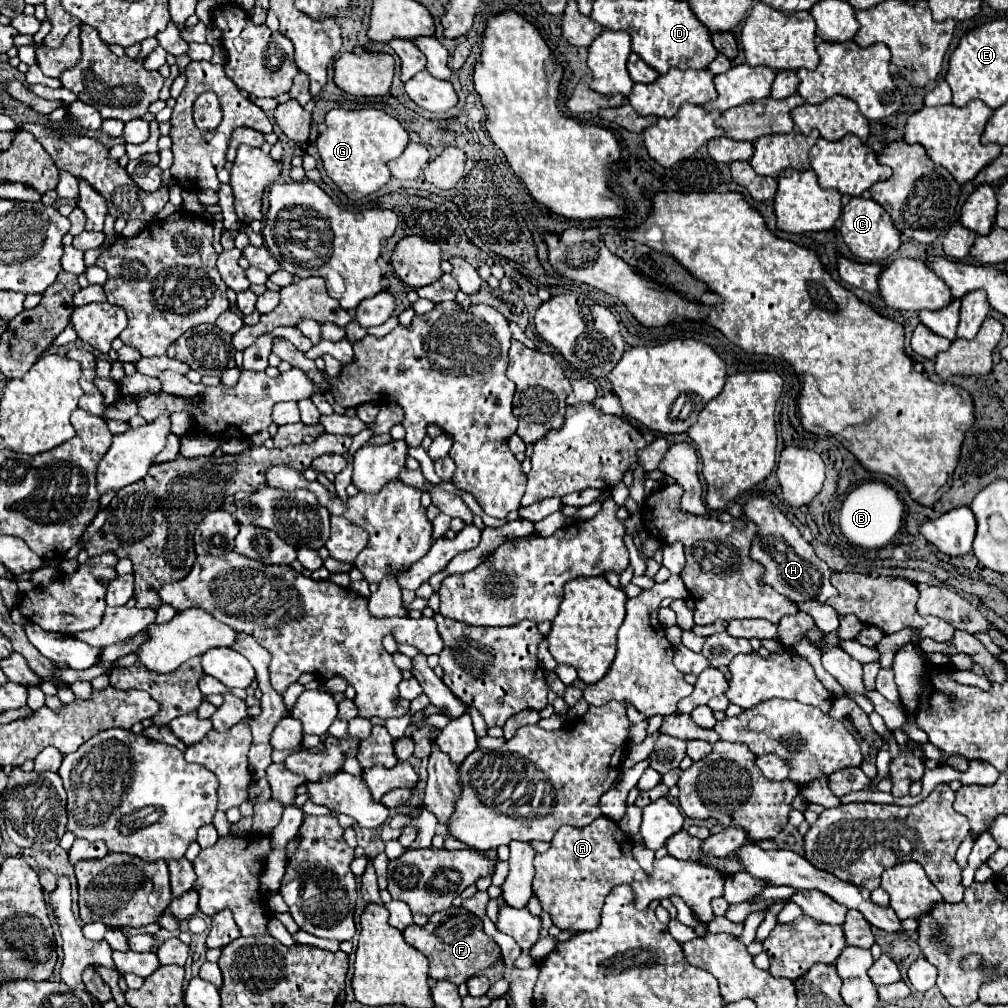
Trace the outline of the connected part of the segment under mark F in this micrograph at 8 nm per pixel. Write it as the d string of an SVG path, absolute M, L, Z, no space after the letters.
M452 906L444 912L436 912L424 926L408 926L402 934L408 944L412 944L428 958L430 978L434 980L450 980L454 984L462 984L500 958L500 948L482 930L482 920L466 908Z

